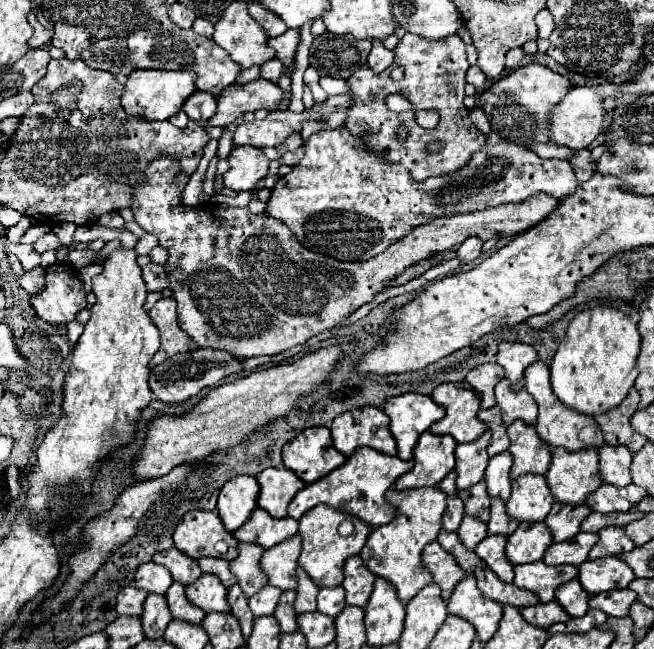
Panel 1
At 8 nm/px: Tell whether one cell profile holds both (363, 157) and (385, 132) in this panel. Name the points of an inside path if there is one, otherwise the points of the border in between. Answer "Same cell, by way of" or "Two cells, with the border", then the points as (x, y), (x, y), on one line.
Two cells, with the border (345, 125), (354, 135), (361, 136), (367, 140), (367, 146), (372, 148), (372, 151), (383, 156), (390, 163), (399, 163), (407, 168)

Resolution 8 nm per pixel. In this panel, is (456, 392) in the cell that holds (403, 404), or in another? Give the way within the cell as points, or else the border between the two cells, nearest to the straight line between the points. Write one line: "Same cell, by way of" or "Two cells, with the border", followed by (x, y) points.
Two cells, with the border (430, 430), (430, 427), (436, 421), (440, 421), (446, 415), (444, 407), (434, 403), (431, 396)

